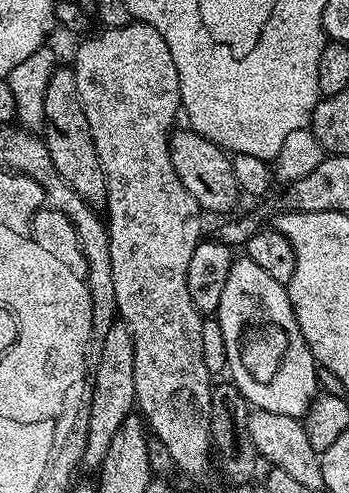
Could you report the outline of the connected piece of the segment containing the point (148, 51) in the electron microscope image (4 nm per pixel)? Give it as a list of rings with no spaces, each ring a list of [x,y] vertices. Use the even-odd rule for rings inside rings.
[[[133,21],[122,25],[122,29],[109,27],[97,30],[97,35],[89,34],[80,47],[80,67],[75,68],[78,81],[78,97],[82,97],[82,109],[86,109],[86,121],[90,121],[90,133],[94,137],[94,149],[98,153],[98,161],[106,173],[106,226],[108,240],[110,241],[110,269],[114,269],[114,297],[119,318],[130,329],[134,337],[134,393],[136,394],[136,407],[139,414],[146,420],[151,434],[166,445],[170,457],[174,457],[177,468],[188,475],[204,475],[214,463],[214,448],[212,446],[212,430],[210,429],[210,409],[212,408],[212,388],[214,376],[206,369],[206,360],[202,358],[202,325],[204,319],[200,311],[190,301],[190,293],[186,289],[186,269],[190,269],[190,256],[194,249],[202,242],[200,235],[200,218],[202,212],[198,201],[186,193],[186,185],[178,181],[178,173],[174,173],[174,165],[170,165],[170,145],[168,140],[170,132],[177,126],[176,114],[181,114],[180,105],[180,78],[178,69],[174,65],[174,57],[170,57],[170,45],[162,41],[162,33],[148,23]]]

